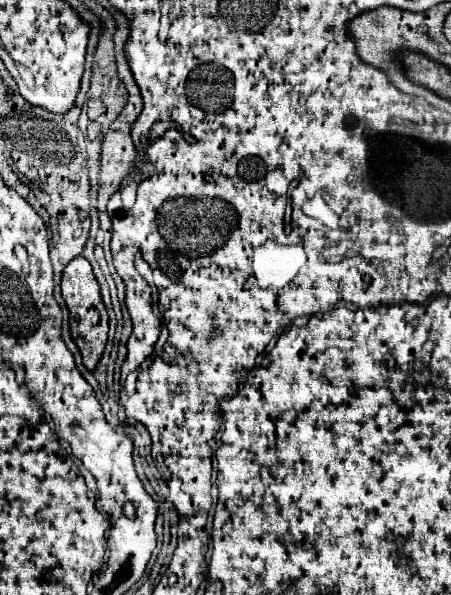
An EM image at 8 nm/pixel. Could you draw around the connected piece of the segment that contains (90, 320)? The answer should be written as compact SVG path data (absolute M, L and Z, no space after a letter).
M75 257L75 261L71 261L71 265L67 265L67 269L63 271L61 291L63 291L63 299L67 303L67 309L69 309L69 327L71 327L73 341L81 349L83 365L89 371L93 371L97 367L97 361L101 359L105 343L107 343L109 315L107 315L107 309L105 309L103 299L101 299L99 283L97 283L97 279L91 271L91 265L85 257Z

